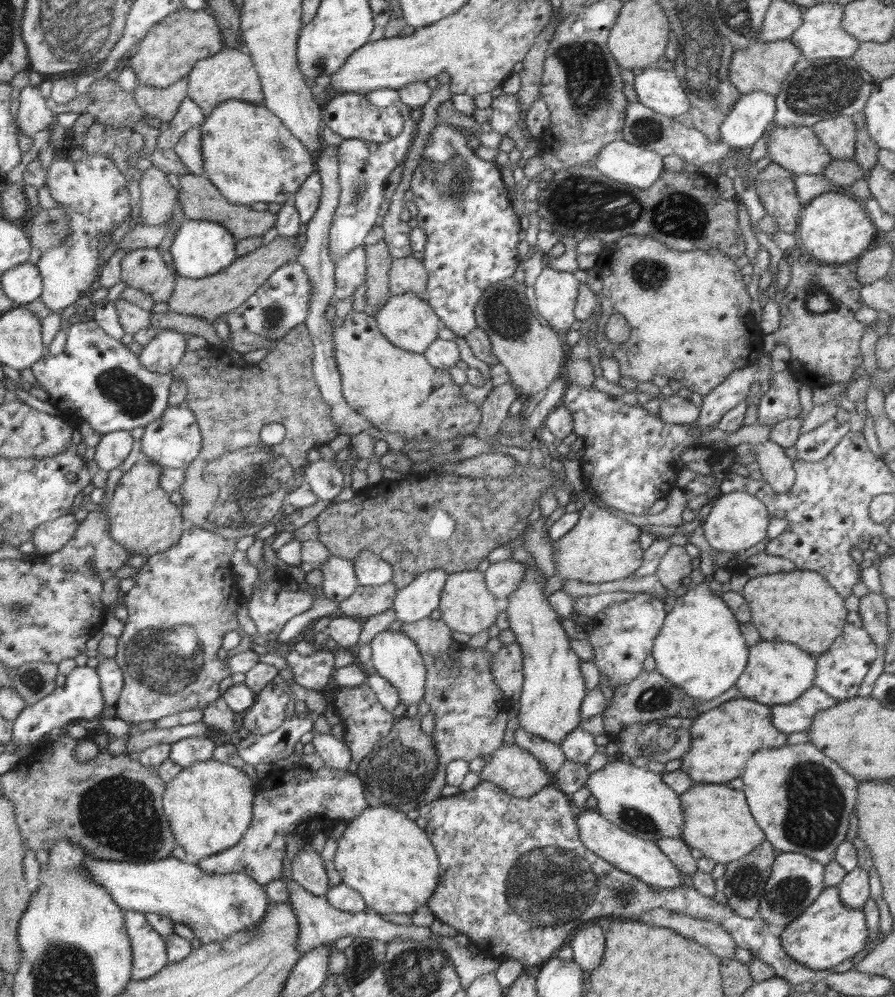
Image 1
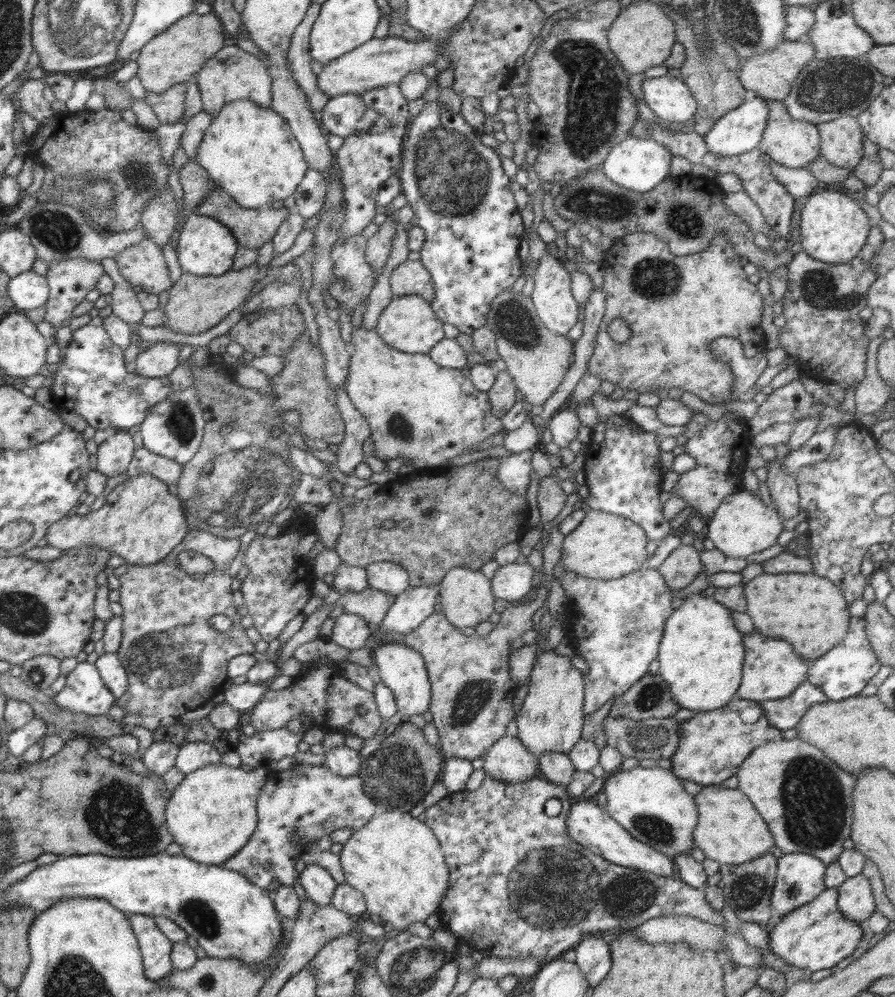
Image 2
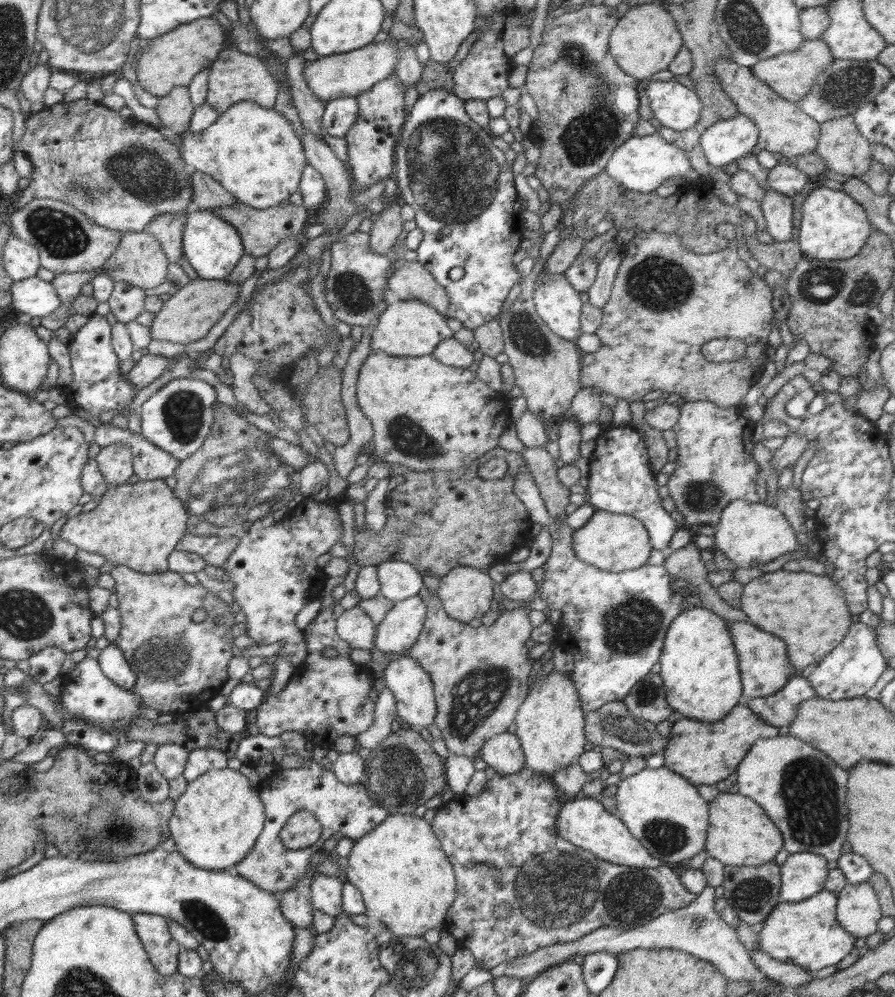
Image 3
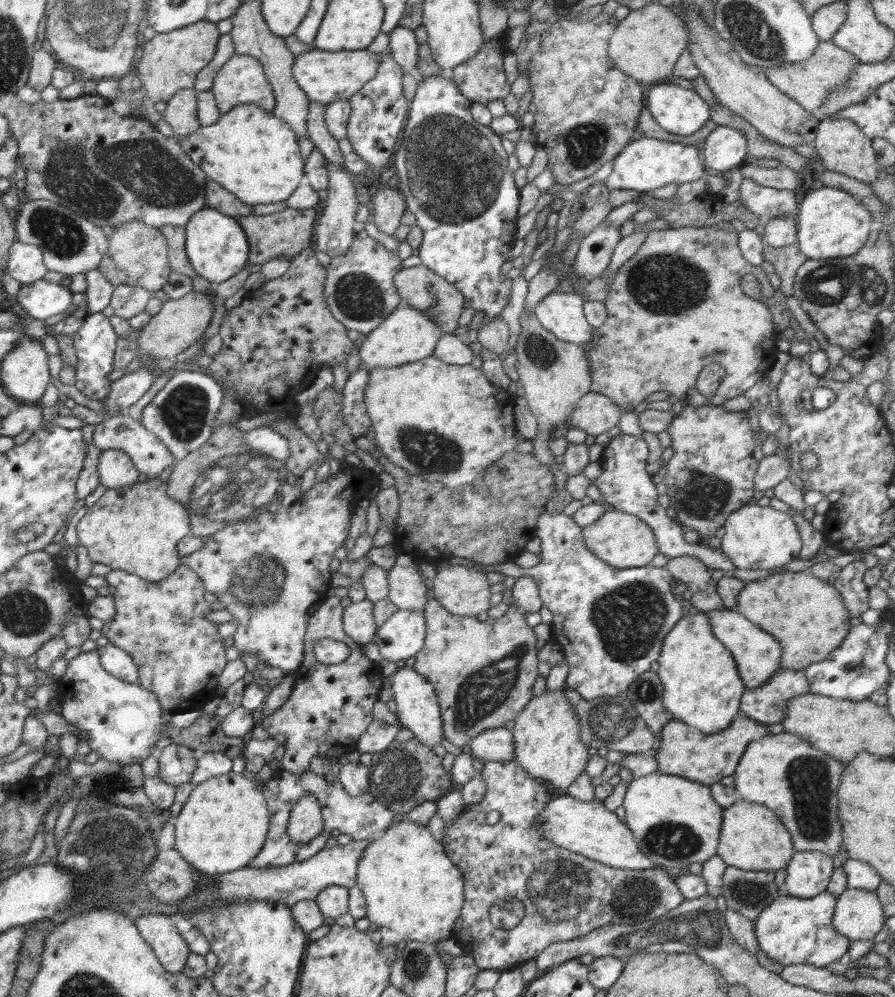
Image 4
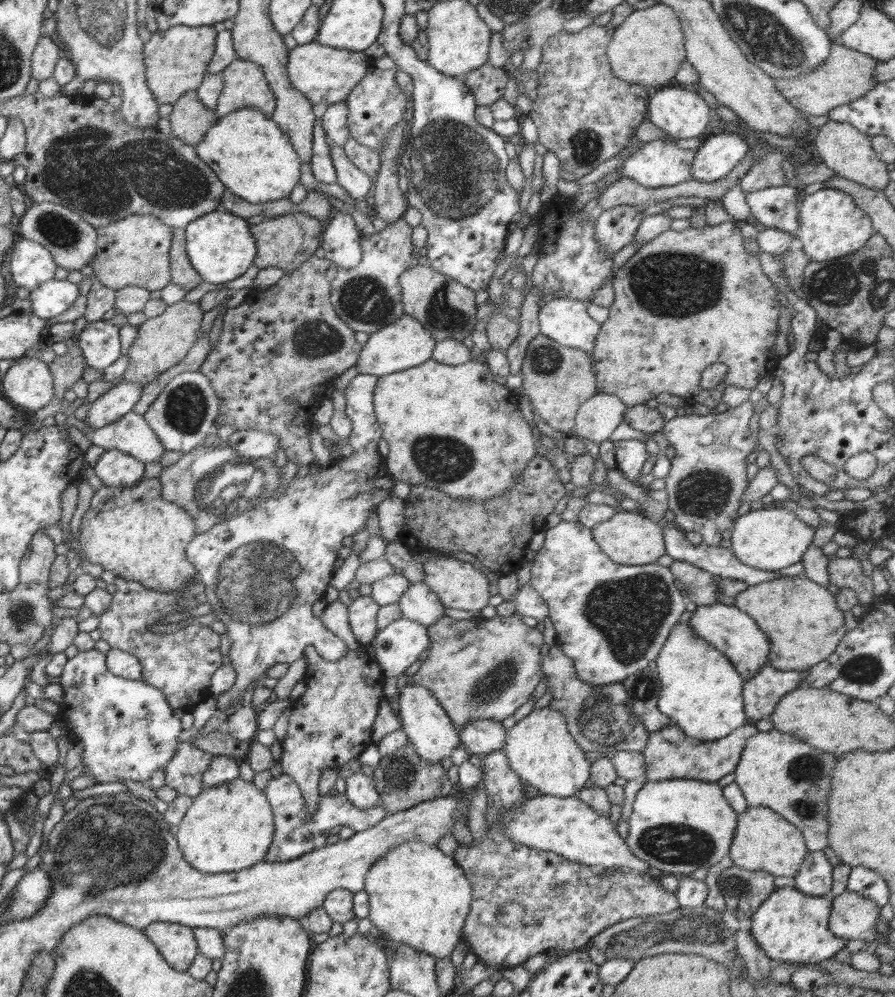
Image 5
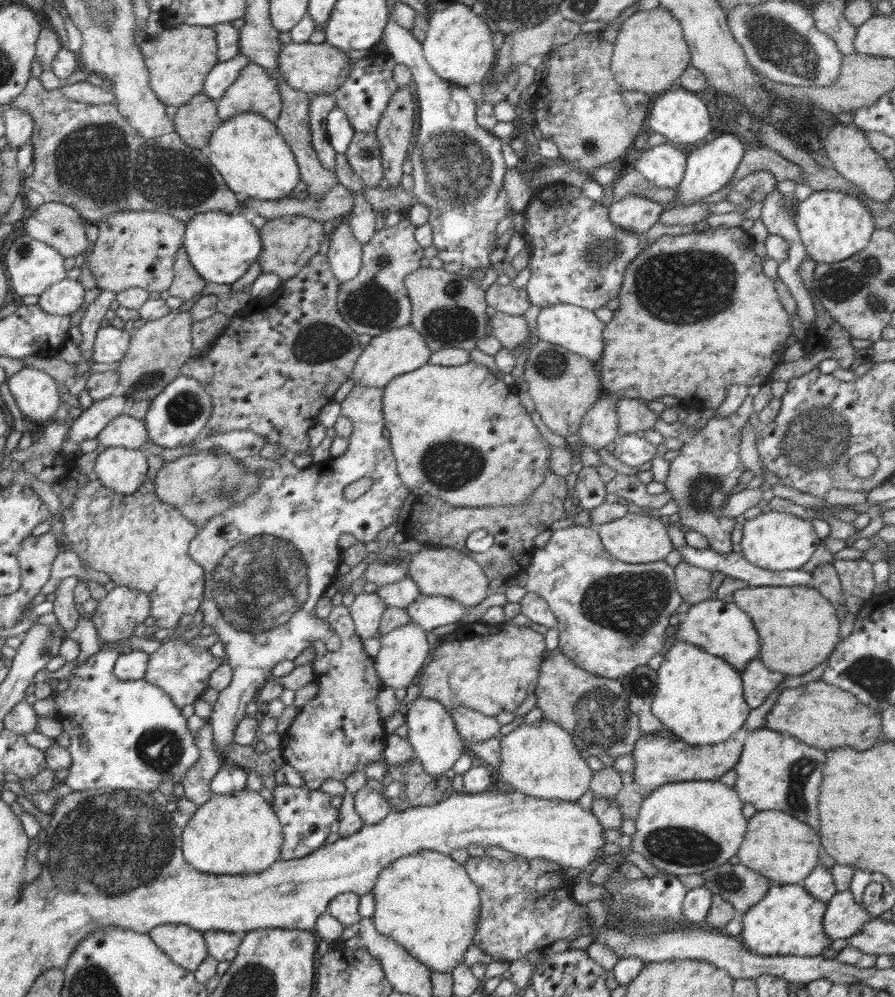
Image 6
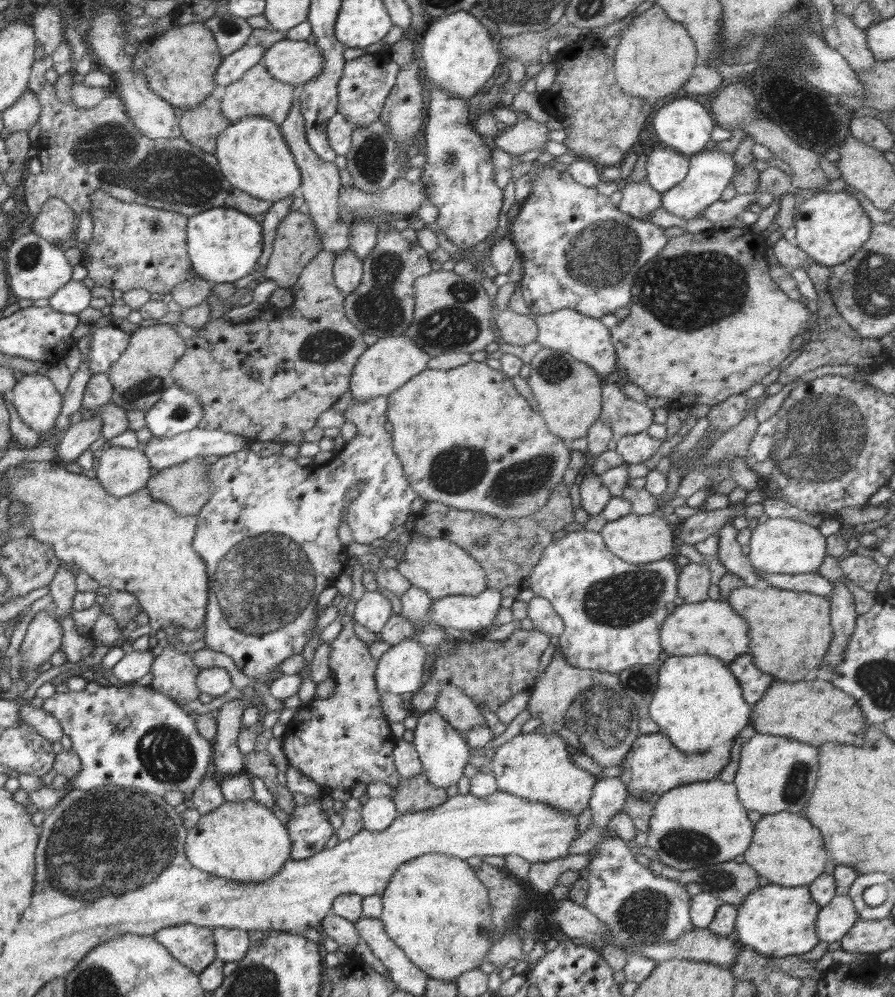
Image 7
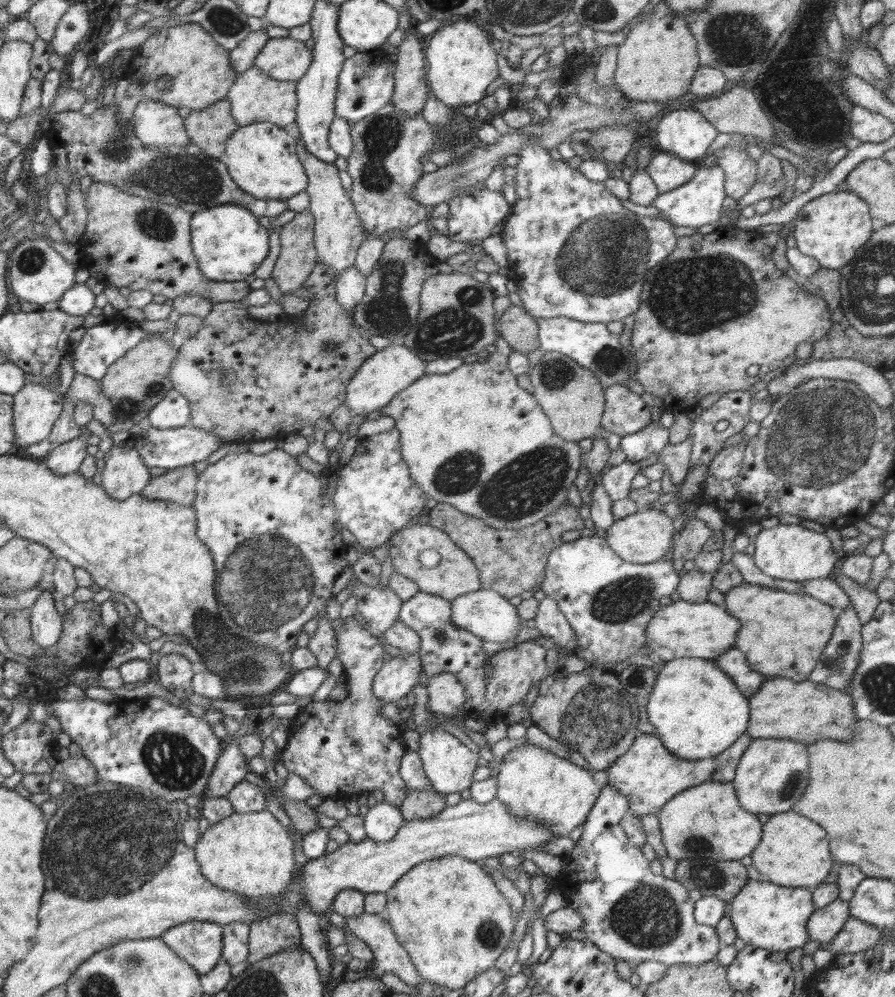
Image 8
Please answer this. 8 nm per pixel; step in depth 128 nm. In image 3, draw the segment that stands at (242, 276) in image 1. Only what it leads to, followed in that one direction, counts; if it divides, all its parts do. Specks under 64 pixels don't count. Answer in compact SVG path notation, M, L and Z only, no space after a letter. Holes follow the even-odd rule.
M199 277L191 280L163 302L162 308L156 313L153 323L149 326L154 340L166 340L172 344L186 346L206 337L210 328L220 320L220 317L238 299L240 285L232 285L226 280L205 280Z

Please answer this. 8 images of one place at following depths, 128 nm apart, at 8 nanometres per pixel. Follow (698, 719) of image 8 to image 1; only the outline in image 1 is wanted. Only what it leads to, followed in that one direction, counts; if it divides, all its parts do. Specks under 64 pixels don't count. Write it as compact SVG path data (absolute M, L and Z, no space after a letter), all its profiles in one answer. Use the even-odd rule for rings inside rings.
M708 578L696 587L686 586L674 602L674 608L668 612L666 621L658 637L654 640L653 657L656 669L663 678L698 701L714 700L720 694L730 691L746 669L749 656L747 642L739 630L739 622L728 609L728 604L709 589Z

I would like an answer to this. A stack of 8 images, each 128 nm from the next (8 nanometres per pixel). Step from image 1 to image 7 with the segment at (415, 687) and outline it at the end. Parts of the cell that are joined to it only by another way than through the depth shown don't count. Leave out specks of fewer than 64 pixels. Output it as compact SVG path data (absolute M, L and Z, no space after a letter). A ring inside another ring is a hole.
M430 708L424 713L417 713L418 722L414 729L414 740L412 741L419 760L421 761L423 773L428 780L437 787L448 788L460 782L464 776L464 768L470 761L473 751L465 741L464 735L450 726L436 708Z

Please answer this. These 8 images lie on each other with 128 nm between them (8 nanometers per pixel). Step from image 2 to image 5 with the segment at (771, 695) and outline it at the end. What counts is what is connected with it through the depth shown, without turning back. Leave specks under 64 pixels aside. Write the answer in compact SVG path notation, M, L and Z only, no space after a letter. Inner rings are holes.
M716 602L712 605L700 606L692 612L692 617L688 624L695 634L707 644L710 644L717 652L726 656L734 666L738 675L744 680L749 680L760 666L764 666L770 644L766 640L766 634L754 624L754 620L739 610L736 605L726 605Z

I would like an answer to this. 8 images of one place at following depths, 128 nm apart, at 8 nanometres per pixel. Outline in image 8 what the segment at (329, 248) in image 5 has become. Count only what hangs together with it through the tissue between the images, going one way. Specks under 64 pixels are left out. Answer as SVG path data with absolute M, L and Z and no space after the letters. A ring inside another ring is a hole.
M354 267L348 268L342 275L338 275L335 280L336 300L342 306L342 310L346 310L352 315L356 304L360 304L360 300L365 294L365 277Z

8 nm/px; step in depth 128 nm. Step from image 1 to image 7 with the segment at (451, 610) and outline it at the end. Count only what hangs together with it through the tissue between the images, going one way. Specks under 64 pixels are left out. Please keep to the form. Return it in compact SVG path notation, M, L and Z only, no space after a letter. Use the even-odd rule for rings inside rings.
M410 532L410 542L404 547L398 558L397 569L416 588L425 590L434 599L444 596L476 596L487 588L484 569L463 548L448 539L427 537Z

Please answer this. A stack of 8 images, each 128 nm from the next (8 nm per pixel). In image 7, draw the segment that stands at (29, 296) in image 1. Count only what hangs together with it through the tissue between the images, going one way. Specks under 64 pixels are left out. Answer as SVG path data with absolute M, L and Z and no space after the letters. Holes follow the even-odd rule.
M72 281L64 284L60 290L49 299L52 309L66 314L78 315L90 307L92 294L82 281Z

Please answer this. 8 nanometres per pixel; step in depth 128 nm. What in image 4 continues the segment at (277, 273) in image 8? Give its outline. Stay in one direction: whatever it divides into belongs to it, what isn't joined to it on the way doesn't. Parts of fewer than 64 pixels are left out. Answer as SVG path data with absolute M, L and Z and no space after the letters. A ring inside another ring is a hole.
M289 207L283 212L270 213L268 216L252 214L236 217L236 221L242 225L242 229L246 233L246 239L248 239L248 246L250 247L248 254L249 263L262 265L272 260L272 258L278 258L278 256L284 256L290 262L304 248L313 247L315 218L316 210L313 208L294 210L294 208Z

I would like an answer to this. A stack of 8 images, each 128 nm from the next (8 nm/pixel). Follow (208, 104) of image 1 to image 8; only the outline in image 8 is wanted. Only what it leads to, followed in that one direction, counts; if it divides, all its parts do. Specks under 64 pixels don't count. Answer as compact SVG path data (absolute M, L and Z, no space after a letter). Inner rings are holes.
M252 66L238 74L236 82L229 88L226 98L230 101L230 113L239 127L246 127L254 122L271 122L286 127L296 120L296 86L294 81L274 80Z

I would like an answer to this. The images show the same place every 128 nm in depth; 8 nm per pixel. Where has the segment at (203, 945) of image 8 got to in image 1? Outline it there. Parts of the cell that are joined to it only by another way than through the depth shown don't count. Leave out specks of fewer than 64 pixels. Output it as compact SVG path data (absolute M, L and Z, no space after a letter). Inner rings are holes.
M126 910L125 927L132 945L132 978L146 980L169 963L165 938L146 922L144 913Z

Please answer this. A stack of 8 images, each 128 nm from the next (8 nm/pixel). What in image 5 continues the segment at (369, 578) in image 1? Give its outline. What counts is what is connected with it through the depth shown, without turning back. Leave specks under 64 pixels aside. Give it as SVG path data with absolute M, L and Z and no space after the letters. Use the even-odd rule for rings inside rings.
M424 581L411 583L410 588L398 600L398 605L403 618L422 624L426 628L439 622L447 609Z

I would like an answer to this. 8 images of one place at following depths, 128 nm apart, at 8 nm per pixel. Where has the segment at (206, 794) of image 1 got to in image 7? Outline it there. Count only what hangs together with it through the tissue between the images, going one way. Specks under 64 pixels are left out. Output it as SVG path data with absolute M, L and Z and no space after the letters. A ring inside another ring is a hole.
M252 800L225 801L216 810L200 816L194 828L187 829L183 846L191 865L218 878L236 882L264 882L274 878L290 859L292 839L271 809Z

